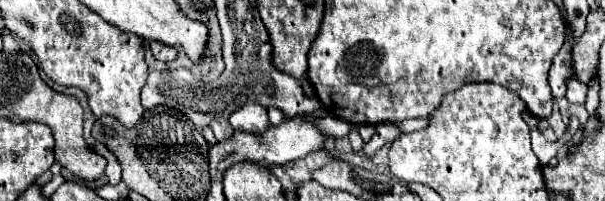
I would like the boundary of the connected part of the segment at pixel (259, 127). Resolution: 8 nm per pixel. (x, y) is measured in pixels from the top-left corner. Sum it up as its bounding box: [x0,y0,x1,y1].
[229,104,271,134]

